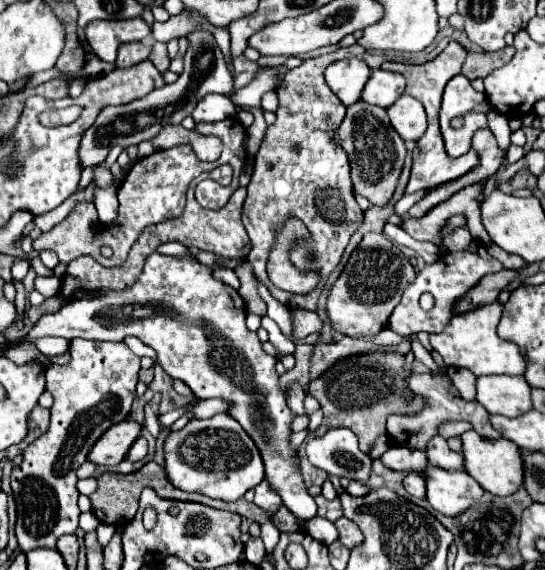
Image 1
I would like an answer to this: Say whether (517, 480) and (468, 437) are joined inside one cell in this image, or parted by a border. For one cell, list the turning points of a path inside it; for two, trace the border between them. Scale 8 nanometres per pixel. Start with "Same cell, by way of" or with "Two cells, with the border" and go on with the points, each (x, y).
Same cell, by way of (487, 461)

